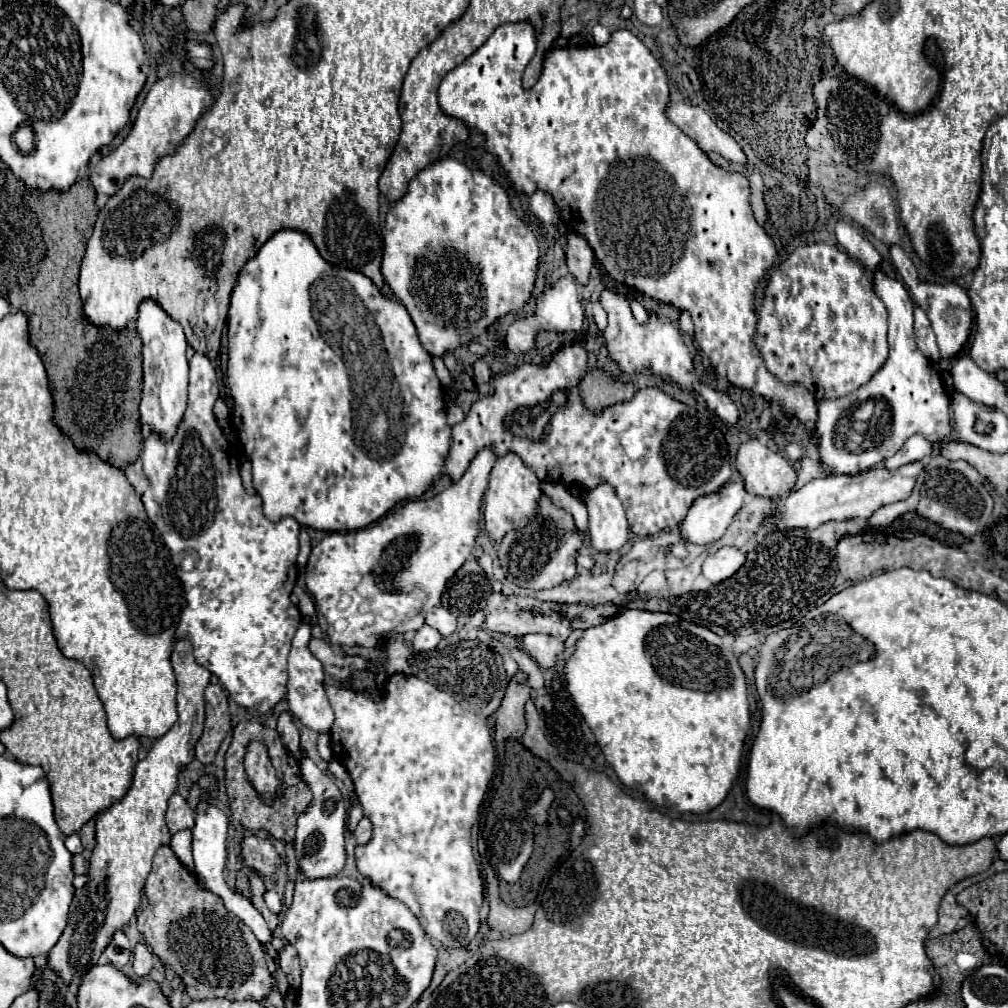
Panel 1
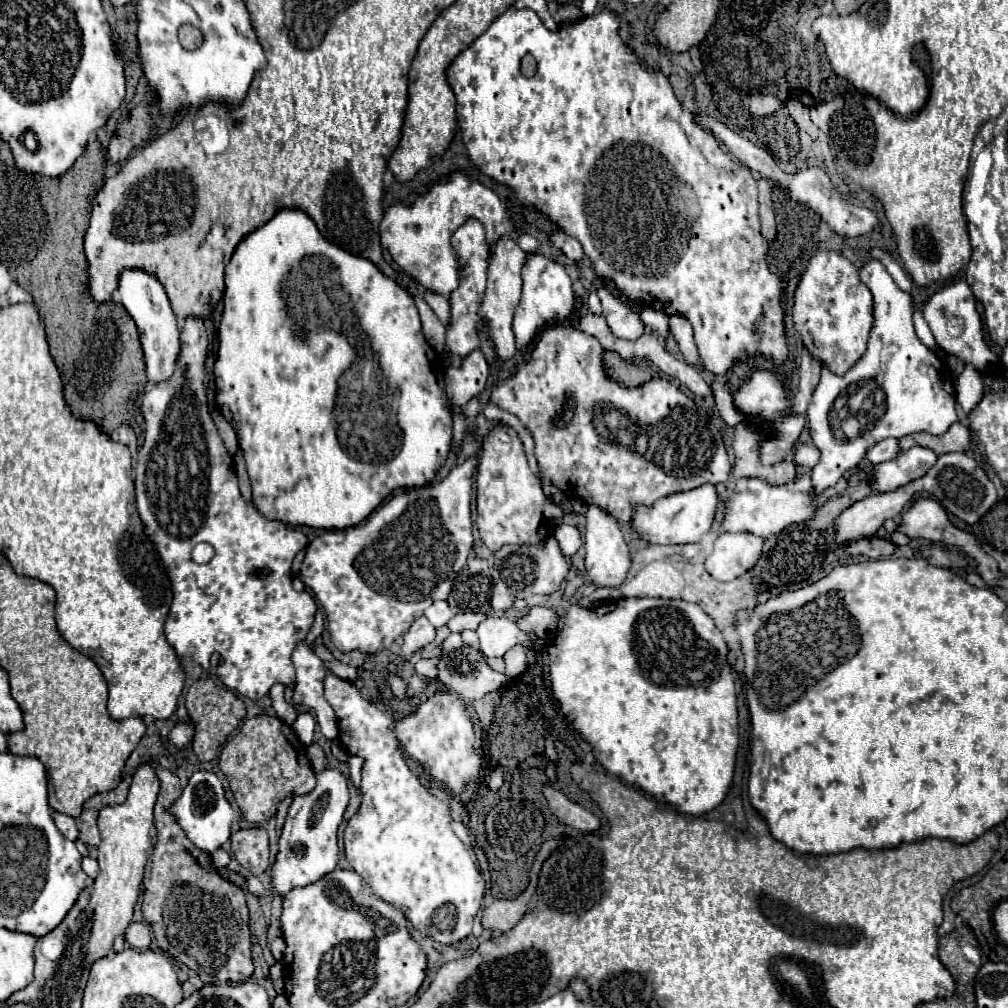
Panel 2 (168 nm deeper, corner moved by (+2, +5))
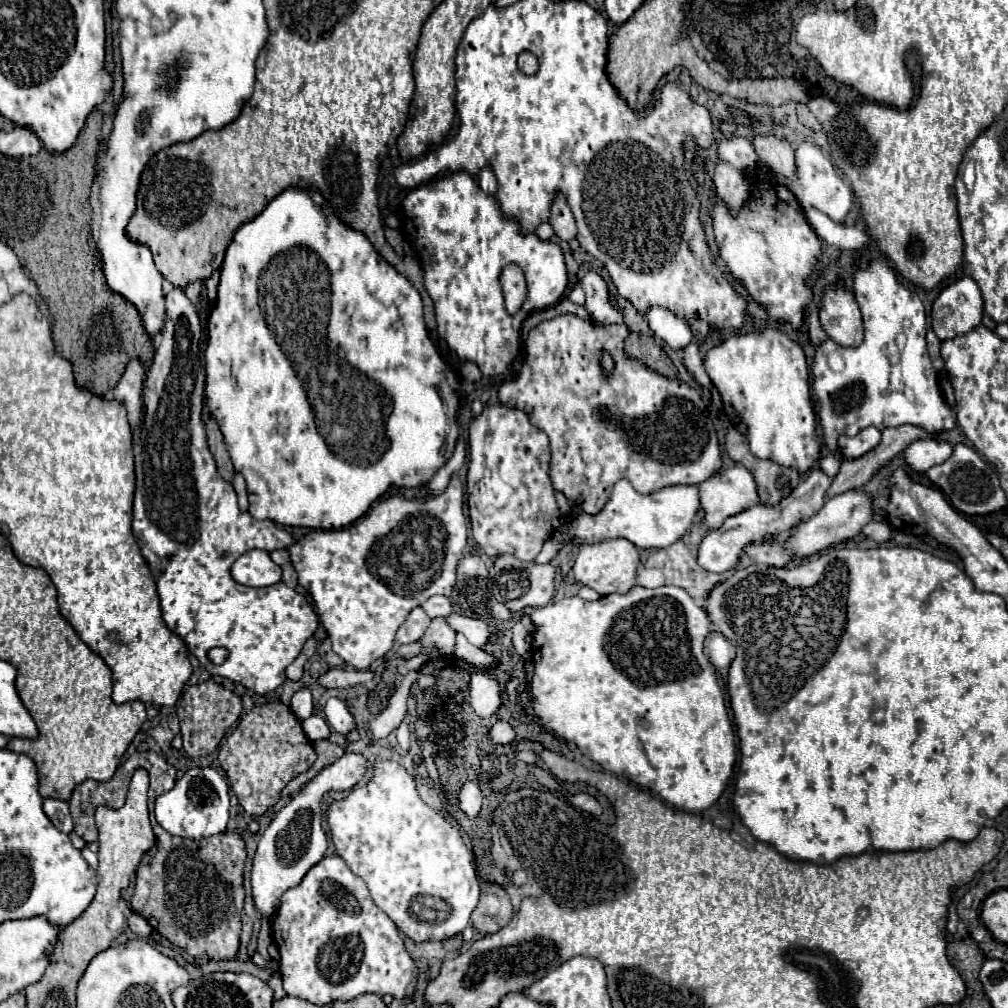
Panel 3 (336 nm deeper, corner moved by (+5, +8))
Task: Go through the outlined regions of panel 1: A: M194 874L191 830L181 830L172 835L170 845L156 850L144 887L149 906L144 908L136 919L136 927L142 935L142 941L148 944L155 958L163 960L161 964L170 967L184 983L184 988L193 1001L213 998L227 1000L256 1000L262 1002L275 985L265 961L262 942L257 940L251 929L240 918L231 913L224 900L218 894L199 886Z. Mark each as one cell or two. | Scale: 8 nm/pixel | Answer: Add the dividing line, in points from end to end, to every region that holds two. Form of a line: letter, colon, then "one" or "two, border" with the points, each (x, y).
A: two, border (170, 845), (176, 857), (193, 872)

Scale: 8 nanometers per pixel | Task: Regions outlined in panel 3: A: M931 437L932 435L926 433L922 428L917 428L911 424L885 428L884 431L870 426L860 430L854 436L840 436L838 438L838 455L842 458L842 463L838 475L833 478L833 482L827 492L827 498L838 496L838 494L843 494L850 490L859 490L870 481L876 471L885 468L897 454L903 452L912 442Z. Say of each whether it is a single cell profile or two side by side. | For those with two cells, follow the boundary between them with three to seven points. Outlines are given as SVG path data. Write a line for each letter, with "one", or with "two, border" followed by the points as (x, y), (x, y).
A: two, border (881, 431), (877, 444), (866, 453), (852, 459), (842, 458)

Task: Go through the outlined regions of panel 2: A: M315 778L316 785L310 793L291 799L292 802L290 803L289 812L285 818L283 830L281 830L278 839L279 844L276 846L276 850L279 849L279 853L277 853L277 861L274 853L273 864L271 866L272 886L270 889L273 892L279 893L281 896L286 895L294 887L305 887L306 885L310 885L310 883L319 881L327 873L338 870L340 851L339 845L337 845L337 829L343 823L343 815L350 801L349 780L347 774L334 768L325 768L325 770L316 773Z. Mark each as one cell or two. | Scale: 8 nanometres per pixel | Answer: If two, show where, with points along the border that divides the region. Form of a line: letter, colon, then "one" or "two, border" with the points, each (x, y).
A: one

